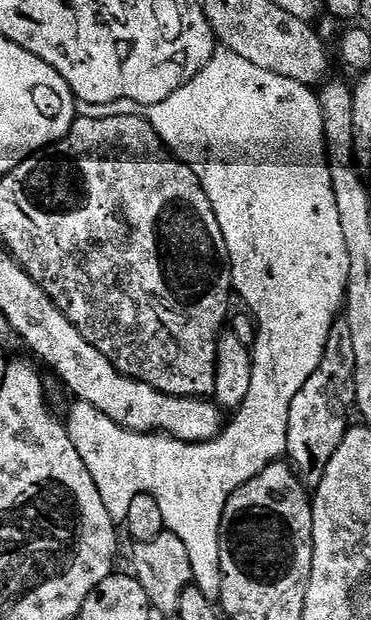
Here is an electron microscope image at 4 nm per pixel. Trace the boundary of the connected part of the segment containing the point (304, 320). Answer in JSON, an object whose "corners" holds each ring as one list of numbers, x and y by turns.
{"corners":[[225,50,215,51,208,66,192,78,172,98,164,98,164,102,159,104,145,105,144,115,146,121,156,130,156,134,166,145,171,156,176,160,187,164,200,178,200,186,204,194,208,194,208,202,212,202,212,210,216,214,216,222,220,222,220,230,224,234,226,249,230,255,230,279,235,293,242,295,242,300,247,304,250,316,256,321,257,336,252,347,254,365,252,366,252,390,250,396,244,398,244,402,233,413,234,421,227,423,218,435,210,440,205,440,199,444,177,440,174,436,165,434,155,434,153,432,133,432,127,428,121,428,108,414,100,414,96,406,74,402,70,408,70,417,65,417,64,423,69,432,72,442,76,446,76,454,84,458,84,466,88,466,88,474,92,474,92,482,96,482,96,490,100,490,100,498,104,498,104,506,108,506,108,514,116,522,125,521,128,514,129,504,132,498,140,495,156,498,159,503,160,511,163,515,165,531,176,534,180,542,184,542,184,547,188,550,188,562,192,562,193,583,209,600,217,601,222,595,222,575,220,574,220,546,218,545,218,535,220,534,220,522,224,514,224,506,228,498,244,482,256,478,260,470,267,468,269,464,281,461,286,456,286,443,288,442,288,414,292,410,292,398,300,394,300,386,312,378,312,370,320,366,320,358,324,354,324,346,328,342,328,330,332,330,334,321,339,319,346,303,346,283,348,282,348,270,350,269,350,255,348,246,344,246,344,230,340,226,340,210,336,210,336,194,332,190,332,178,330,177,330,163,326,160,326,139,324,138,324,116,320,110,318,92,311,85,292,82,292,78,280,78,276,74,268,74,268,70,260,70,260,66,252,66,252,62,247,62,245,58,240,58,240,54,232,54]]}

